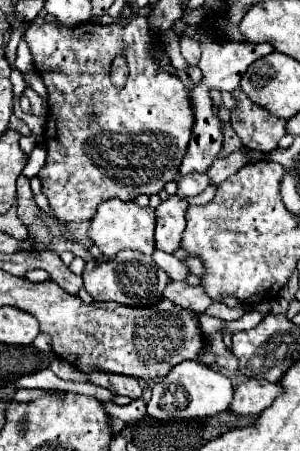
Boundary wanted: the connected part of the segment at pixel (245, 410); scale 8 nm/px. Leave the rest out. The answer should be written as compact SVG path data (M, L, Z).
M248 379L242 381L234 393L230 411L236 415L256 415L262 413L276 397L284 393L280 383L268 383L266 379Z

